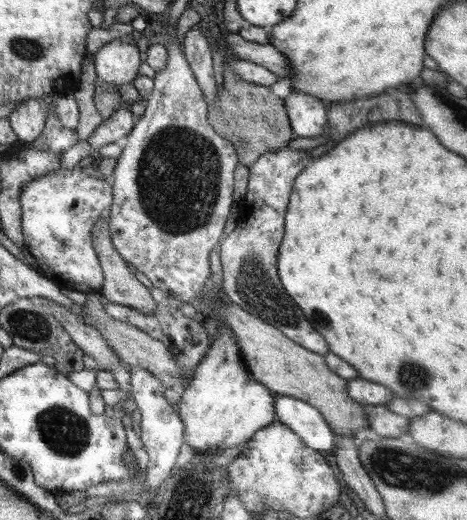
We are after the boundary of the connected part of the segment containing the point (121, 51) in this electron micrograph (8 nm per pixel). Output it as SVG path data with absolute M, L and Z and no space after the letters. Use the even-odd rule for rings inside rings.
M128 35L115 39L94 54L96 77L117 90L133 83L139 76L141 53L131 37L133 36Z

